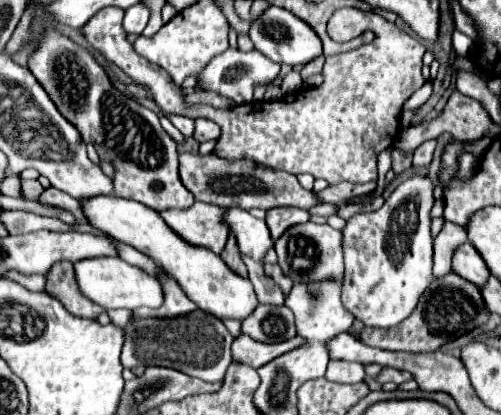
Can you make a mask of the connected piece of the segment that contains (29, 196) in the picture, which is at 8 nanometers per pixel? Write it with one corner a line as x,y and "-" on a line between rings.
24,180
20,192
22,192
22,198
24,198
24,200
38,202
40,194
44,192
44,188
42,188
42,184
40,184
38,180

